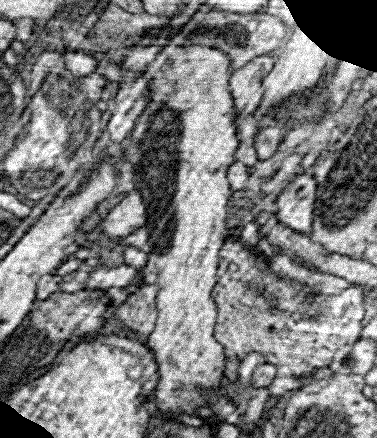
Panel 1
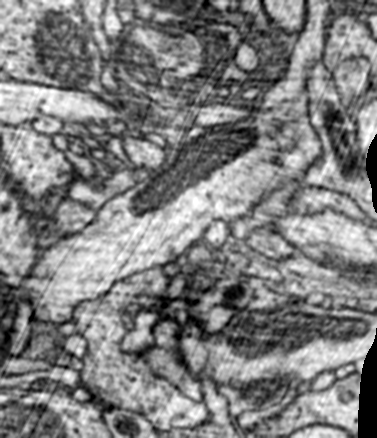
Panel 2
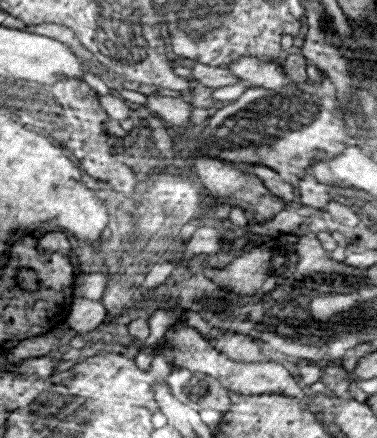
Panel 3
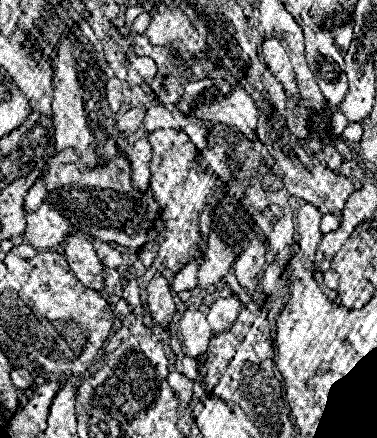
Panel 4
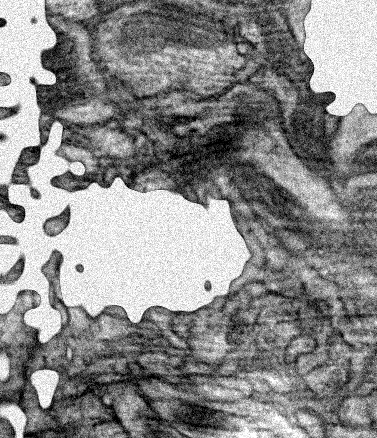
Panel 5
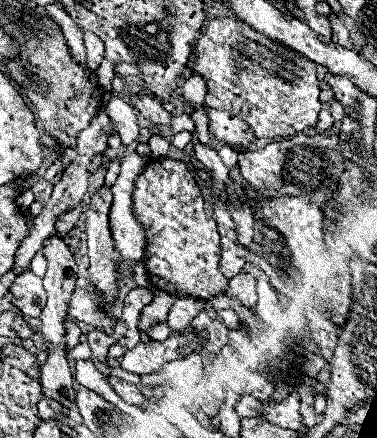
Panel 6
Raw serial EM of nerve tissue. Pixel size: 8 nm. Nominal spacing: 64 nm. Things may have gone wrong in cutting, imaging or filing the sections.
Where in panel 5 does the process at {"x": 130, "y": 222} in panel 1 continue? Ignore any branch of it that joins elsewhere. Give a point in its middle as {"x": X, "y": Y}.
{"x": 115, "y": 143}

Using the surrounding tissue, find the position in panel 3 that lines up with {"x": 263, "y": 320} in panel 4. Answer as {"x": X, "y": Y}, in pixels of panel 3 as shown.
{"x": 81, "y": 156}

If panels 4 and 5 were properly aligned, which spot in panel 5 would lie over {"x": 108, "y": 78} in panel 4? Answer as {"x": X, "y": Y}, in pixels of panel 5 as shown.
{"x": 306, "y": 247}

